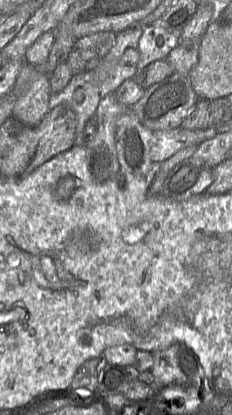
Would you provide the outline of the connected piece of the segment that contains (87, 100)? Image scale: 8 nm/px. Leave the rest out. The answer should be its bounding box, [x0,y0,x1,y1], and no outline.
[49,24,145,145]

